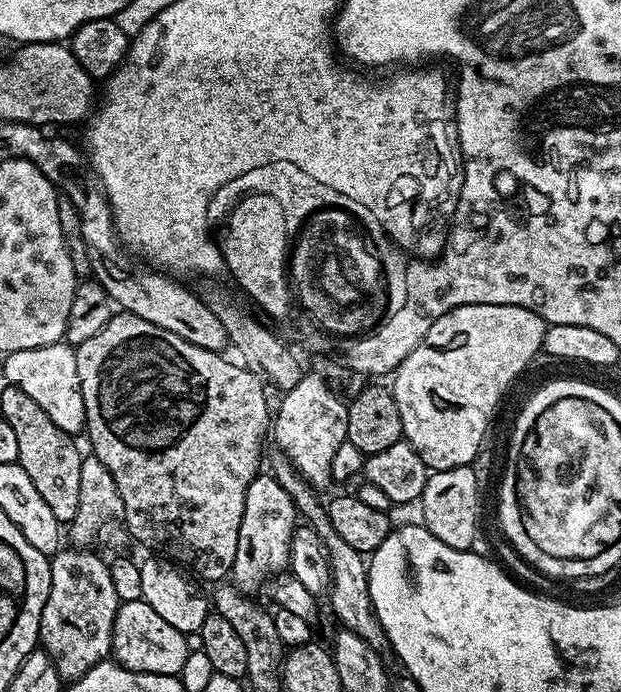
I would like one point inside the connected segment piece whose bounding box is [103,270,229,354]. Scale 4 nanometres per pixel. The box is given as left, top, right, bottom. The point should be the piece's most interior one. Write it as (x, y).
(156, 297)

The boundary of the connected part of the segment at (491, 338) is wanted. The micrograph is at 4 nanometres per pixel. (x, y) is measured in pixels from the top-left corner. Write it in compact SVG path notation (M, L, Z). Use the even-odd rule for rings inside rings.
M463 304L457 308L452 308L443 316L438 318L430 326L430 330L424 336L424 343L417 346L408 357L401 362L399 368L394 373L396 381L390 384L392 397L396 399L398 414L402 420L403 439L411 444L420 461L424 463L425 468L441 472L451 468L466 468L473 463L472 459L480 452L480 443L484 440L484 435L488 432L488 423L492 420L492 415L496 412L496 407L500 404L500 399L504 396L504 391L515 382L520 376L520 371L531 362L544 346L544 334L546 331L546 321L536 312L526 310L522 306L513 304Z

